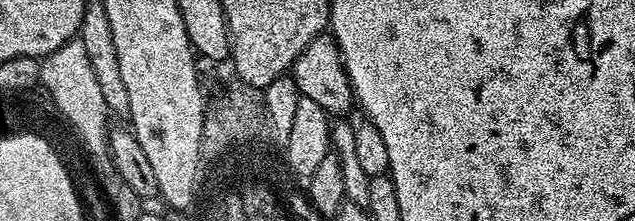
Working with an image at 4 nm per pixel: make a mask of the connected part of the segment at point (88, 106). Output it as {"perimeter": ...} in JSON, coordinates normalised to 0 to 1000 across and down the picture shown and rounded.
{"perimeter":[[[123,172],[102,190],[76,253],[66,258],[61,299],[61,380],[74,412],[79,448],[88,448],[99,484],[99,507],[117,538],[120,579],[129,597],[137,638],[140,692],[157,751],[172,724],[172,511],[165,480],[165,443],[159,425],[159,385],[146,335],[146,299],[140,285],[140,244]]]}

